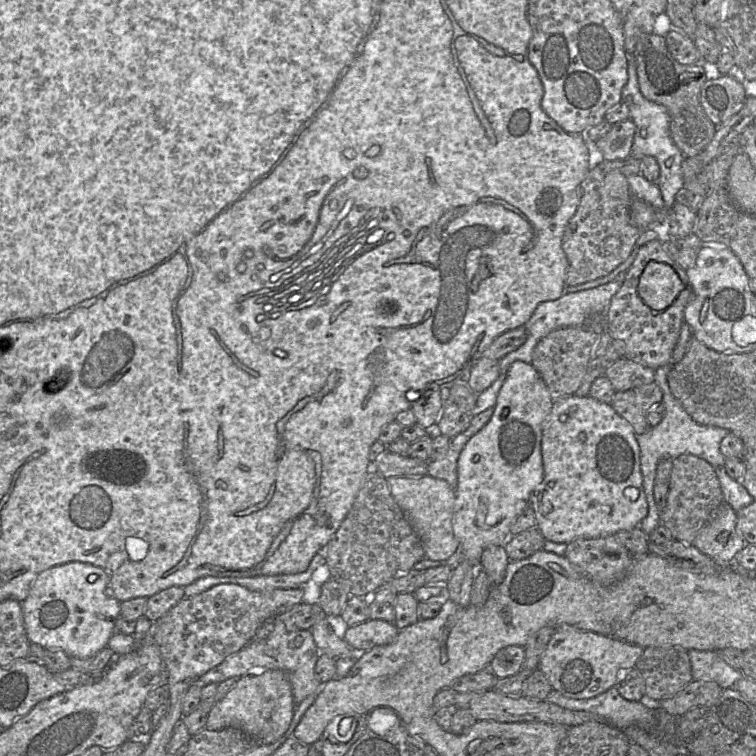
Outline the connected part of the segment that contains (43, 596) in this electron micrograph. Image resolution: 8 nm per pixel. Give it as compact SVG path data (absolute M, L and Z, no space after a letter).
M69 562L54 566L39 573L32 583L29 594L27 595L26 599L21 603L23 620L29 641L31 643L42 646L44 649L60 649L70 657L90 657L101 651L103 648L107 647L109 639L116 632L115 623L118 617L120 617L121 608L121 602L119 602L116 598L109 594L109 583L110 580L108 578L108 575L106 575L103 569L88 563Z

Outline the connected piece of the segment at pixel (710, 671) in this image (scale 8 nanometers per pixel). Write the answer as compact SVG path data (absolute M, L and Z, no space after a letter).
M696 649L687 651L694 680L714 681L724 690L732 688L744 677L741 670L728 665L717 651Z

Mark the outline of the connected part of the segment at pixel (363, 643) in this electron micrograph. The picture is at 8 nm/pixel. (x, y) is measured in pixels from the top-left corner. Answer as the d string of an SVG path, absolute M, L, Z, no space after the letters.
M369 619L349 626L343 639L356 651L365 652L374 647L392 643L398 632L399 629L394 623L380 619Z

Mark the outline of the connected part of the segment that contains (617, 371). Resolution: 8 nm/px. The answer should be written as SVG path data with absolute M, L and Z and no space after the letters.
M620 358L605 370L615 391L626 391L655 381L655 370L627 358Z

